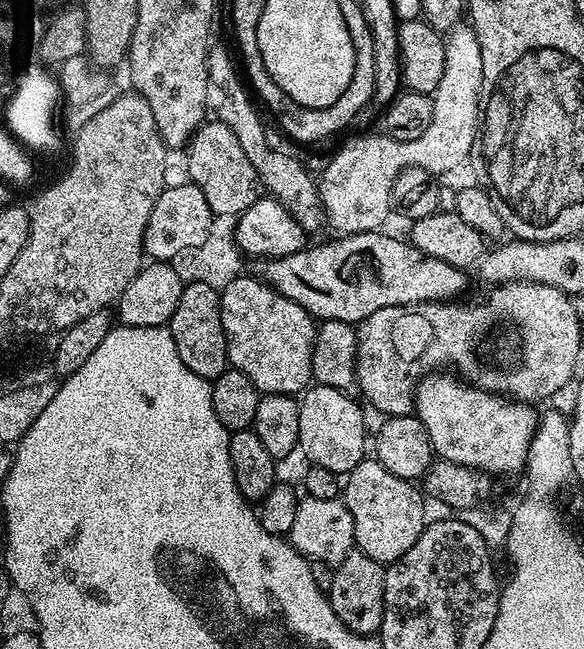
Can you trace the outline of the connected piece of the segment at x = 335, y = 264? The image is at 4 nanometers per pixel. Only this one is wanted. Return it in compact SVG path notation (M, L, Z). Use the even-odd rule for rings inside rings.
M377 230L346 236L337 235L329 244L305 246L294 254L260 258L255 261L255 275L269 284L278 294L290 298L290 302L298 302L302 310L306 310L317 321L337 320L353 326L361 320L370 318L377 310L386 306L410 306L425 304L431 300L445 302L455 301L468 288L469 273L462 268L450 266L450 262L442 262L439 258L430 258L422 254L407 239L399 240L396 236L387 236L387 231Z

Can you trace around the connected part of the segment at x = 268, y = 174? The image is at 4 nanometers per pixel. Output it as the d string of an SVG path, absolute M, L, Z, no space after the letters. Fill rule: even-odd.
M213 43L208 49L206 58L206 100L208 112L219 123L227 126L234 134L246 153L246 158L254 166L256 176L261 180L263 189L287 210L289 214L304 229L305 233L312 234L327 223L327 216L321 205L317 181L310 176L299 160L282 151L273 150L262 120L256 110L257 105L249 94L245 83L242 81L242 72L232 61L228 48L224 44ZM241 80L241 82L240 82ZM256 107L256 108L255 108ZM269 191L269 192L268 192Z

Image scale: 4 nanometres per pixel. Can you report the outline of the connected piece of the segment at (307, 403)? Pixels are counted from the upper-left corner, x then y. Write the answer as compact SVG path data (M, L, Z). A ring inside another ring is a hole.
M313 383L299 397L298 445L304 451L308 464L326 466L326 470L337 474L347 474L354 470L365 458L364 452L364 412L348 397L342 388Z

